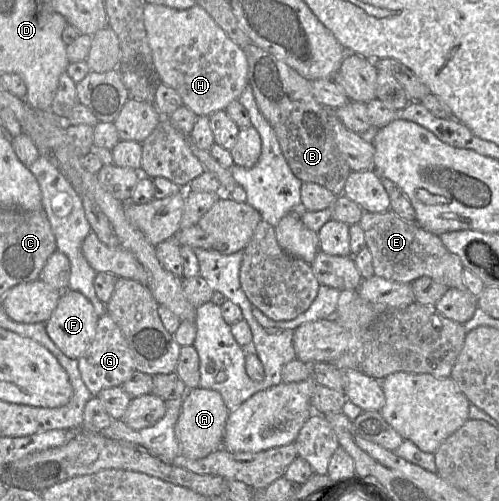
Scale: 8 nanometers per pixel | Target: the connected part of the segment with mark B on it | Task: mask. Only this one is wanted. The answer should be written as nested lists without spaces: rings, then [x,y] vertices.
[[[253,42],[242,49],[247,58],[249,84],[252,87],[257,106],[274,129],[282,153],[295,176],[302,182],[317,183],[337,196],[341,195],[351,169],[336,145],[334,133],[329,124],[329,109],[315,99],[310,81],[285,62]]]

